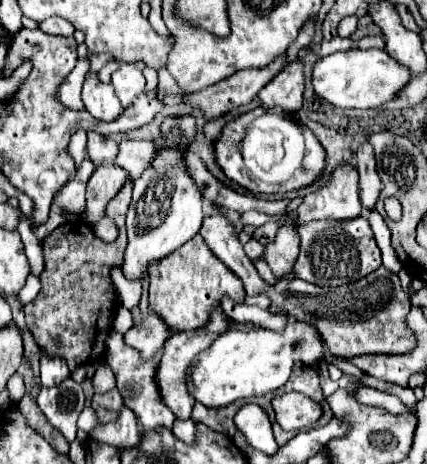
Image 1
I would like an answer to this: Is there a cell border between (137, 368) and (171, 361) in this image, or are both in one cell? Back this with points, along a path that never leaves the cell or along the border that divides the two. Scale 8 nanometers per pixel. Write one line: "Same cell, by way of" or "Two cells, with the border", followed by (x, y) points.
Two cells, with the border (162, 350), (160, 363), (155, 371), (155, 383), (161, 396), (162, 404), (170, 408), (177, 419)

